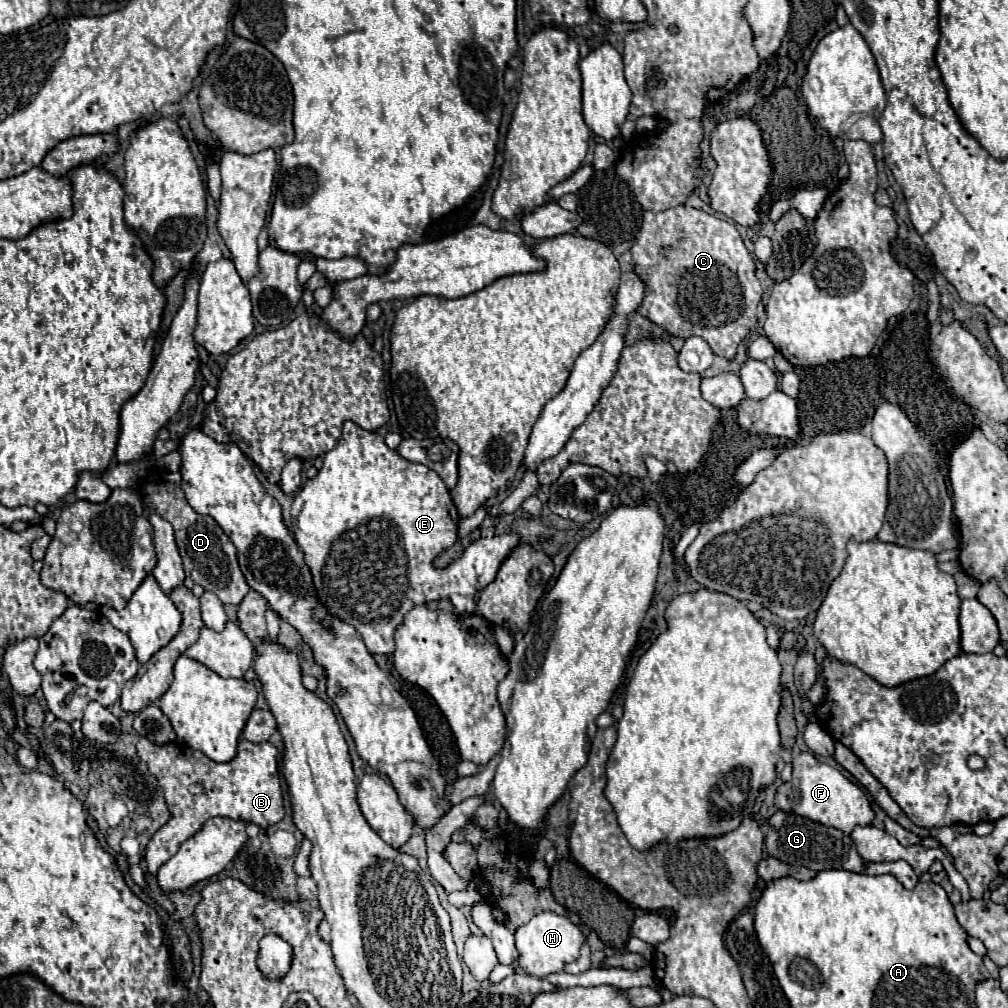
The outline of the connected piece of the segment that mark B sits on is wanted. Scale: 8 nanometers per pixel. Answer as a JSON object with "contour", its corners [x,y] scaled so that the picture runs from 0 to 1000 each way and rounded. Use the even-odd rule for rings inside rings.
{"contour":[[[139,733],[135,743],[137,751],[149,761],[149,765],[163,781],[165,797],[171,805],[171,813],[153,826],[143,842],[141,856],[145,860],[145,866],[149,868],[155,868],[157,860],[165,856],[177,844],[177,840],[196,824],[196,818],[200,818],[208,811],[218,809],[232,814],[246,814],[260,822],[282,813],[282,793],[274,755],[276,743],[270,737],[248,737],[244,733],[238,733],[234,751],[226,757],[212,757],[200,747],[183,751],[181,741],[155,741],[147,733]]]}

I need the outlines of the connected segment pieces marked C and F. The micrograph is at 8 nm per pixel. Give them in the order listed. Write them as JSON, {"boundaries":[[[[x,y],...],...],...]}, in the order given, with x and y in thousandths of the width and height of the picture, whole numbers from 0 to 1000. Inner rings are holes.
{"boundaries":[[[[673,203],[661,209],[639,209],[637,227],[625,247],[629,271],[639,279],[639,297],[633,311],[661,326],[667,334],[696,334],[708,352],[726,356],[734,338],[750,322],[750,305],[756,297],[756,285],[750,277],[750,259],[744,255],[730,225],[718,217],[706,215],[688,205]]],[[[794,747],[792,751],[788,751],[786,761],[786,775],[776,777],[770,787],[772,803],[802,811],[821,820],[829,820],[837,826],[845,826],[849,818],[863,818],[863,814],[867,813],[867,805],[863,801],[861,791],[831,763],[823,761],[821,757],[813,757],[806,747]]]]}

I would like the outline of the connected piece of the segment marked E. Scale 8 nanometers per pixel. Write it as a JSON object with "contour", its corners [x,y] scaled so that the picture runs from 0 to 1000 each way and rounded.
{"contour":[[[343,418],[341,424],[339,424],[339,434],[335,436],[335,441],[325,447],[321,451],[321,461],[319,465],[315,467],[313,473],[306,475],[302,479],[302,483],[294,489],[292,497],[290,497],[290,523],[292,523],[292,535],[296,539],[296,543],[302,547],[302,555],[310,566],[310,572],[312,572],[312,580],[313,580],[313,586],[315,586],[315,592],[317,596],[333,610],[337,612],[339,616],[351,620],[359,632],[361,632],[361,638],[365,642],[365,646],[369,650],[373,648],[381,648],[381,650],[387,650],[391,648],[391,624],[399,618],[399,612],[401,608],[405,608],[411,600],[419,600],[419,598],[425,598],[425,596],[433,596],[433,594],[440,594],[444,592],[448,598],[450,598],[450,604],[452,608],[470,608],[472,606],[472,590],[474,586],[481,583],[492,572],[492,566],[496,563],[496,559],[502,555],[502,551],[508,547],[508,543],[514,541],[514,533],[504,529],[504,531],[494,531],[494,533],[477,533],[471,538],[471,545],[469,545],[469,551],[463,551],[463,553],[456,553],[452,555],[450,559],[446,559],[444,563],[440,564],[435,564],[431,563],[431,555],[437,551],[437,547],[448,543],[452,539],[452,521],[454,521],[454,507],[448,499],[448,493],[446,493],[446,487],[442,485],[440,477],[429,467],[425,465],[423,461],[415,461],[415,459],[407,459],[403,455],[399,455],[391,445],[385,445],[385,441],[381,439],[381,434],[371,430],[371,428],[363,428],[359,424],[355,424],[353,420],[349,418]]]}

